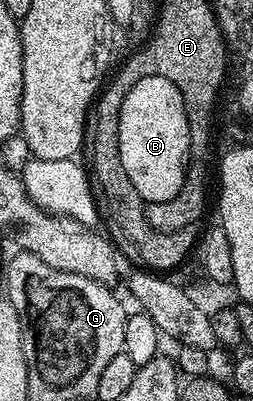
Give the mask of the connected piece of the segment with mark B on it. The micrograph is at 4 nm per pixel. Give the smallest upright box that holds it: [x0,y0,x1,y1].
[118,77,189,203]

